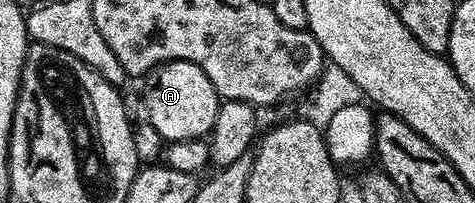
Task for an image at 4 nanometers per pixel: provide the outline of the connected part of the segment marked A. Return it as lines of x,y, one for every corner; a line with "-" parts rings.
166,61
145,74
145,81
148,123
160,131
163,142
196,141
213,130
220,98
208,75
196,63

